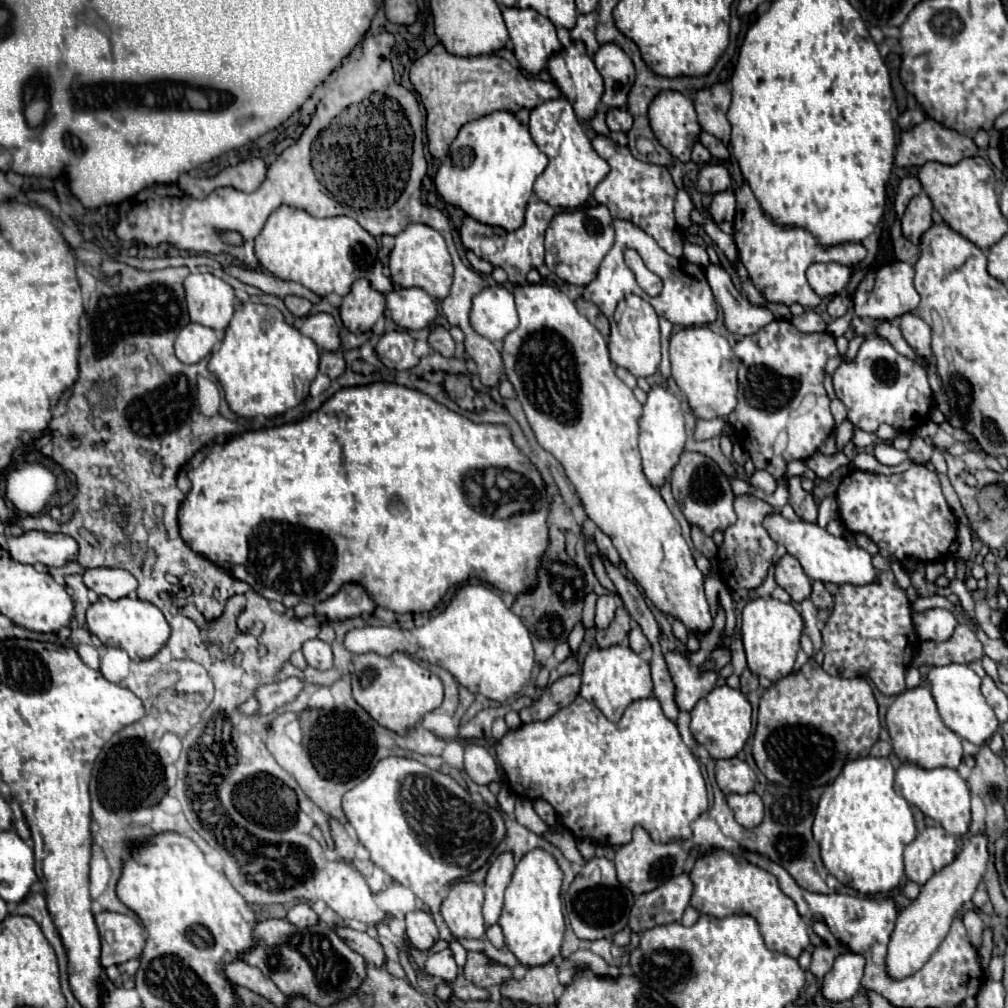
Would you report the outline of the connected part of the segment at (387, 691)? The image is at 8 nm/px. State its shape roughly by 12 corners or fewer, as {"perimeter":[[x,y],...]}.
{"perimeter":[[404,653],[354,659],[352,695],[408,735],[444,701],[442,681]]}

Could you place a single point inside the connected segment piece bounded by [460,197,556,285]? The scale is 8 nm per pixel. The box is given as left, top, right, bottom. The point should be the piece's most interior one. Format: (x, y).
(517, 252)

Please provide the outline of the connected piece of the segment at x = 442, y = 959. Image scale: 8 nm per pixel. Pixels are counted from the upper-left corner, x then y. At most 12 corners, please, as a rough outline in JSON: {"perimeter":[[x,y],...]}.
{"perimeter":[[450,949],[432,953],[426,973],[452,983],[458,965]]}

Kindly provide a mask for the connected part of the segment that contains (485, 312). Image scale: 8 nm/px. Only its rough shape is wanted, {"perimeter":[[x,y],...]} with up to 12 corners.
{"perimeter":[[488,285],[472,299],[470,325],[502,341],[518,325],[512,293]]}

